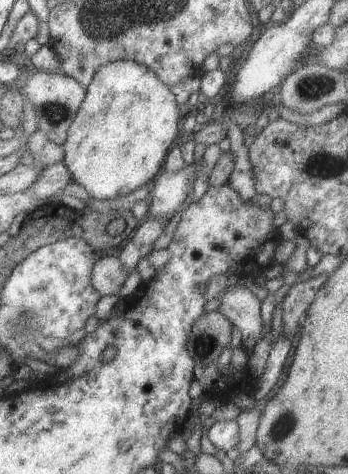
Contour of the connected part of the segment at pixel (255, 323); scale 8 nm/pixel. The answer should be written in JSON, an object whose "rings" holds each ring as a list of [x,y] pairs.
{"rings":[[[229,287],[216,297],[221,301],[218,311],[221,311],[241,332],[243,339],[253,336],[256,339],[261,337],[263,329],[260,317],[261,302],[259,299],[243,287]]]}

